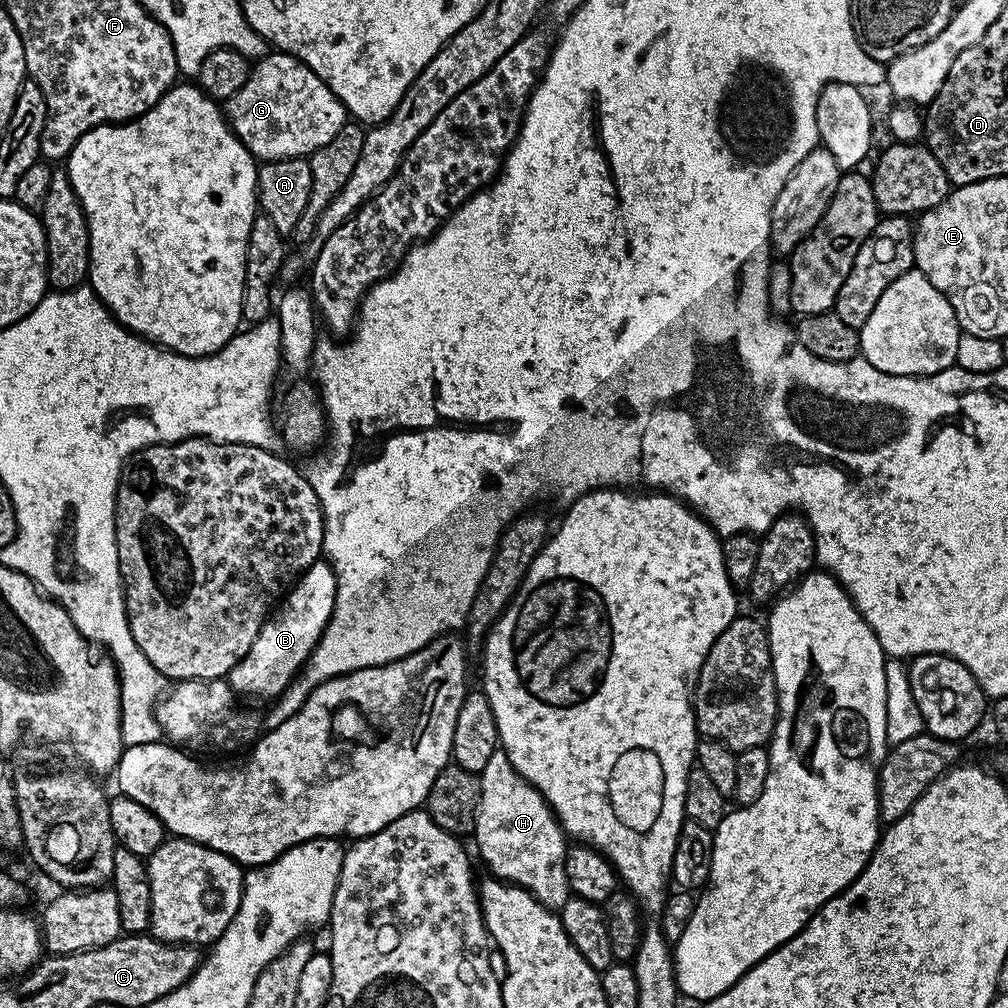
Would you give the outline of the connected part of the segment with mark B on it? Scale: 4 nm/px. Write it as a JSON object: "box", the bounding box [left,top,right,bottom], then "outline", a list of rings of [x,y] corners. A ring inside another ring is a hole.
{"box":[226,559,335,701],"outline":[[[318,559],[275,605],[258,638],[254,638],[254,646],[250,646],[245,656],[228,672],[226,679],[233,691],[237,695],[248,694],[268,701],[283,696],[296,673],[308,661],[308,655],[316,649],[316,643],[322,638],[332,617],[335,601],[334,570],[327,559]]]}

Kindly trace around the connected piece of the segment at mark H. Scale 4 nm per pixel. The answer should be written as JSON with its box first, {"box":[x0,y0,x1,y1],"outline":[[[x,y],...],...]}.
{"box":[474,750,570,910],"outline":[[[498,750],[486,762],[486,770],[480,777],[480,801],[476,815],[474,841],[484,864],[497,880],[517,884],[525,888],[538,902],[558,910],[570,899],[566,882],[566,833],[556,821],[556,815],[533,784],[526,782],[510,762],[510,758]]]}

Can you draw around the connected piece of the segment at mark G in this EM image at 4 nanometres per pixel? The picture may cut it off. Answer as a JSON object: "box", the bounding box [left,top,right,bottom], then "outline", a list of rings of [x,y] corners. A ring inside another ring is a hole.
{"box":[226,50,346,162],"outline":[[[272,50],[251,65],[246,86],[226,101],[226,119],[251,156],[267,162],[291,156],[311,157],[342,130],[346,109],[310,66],[289,52]]]}

